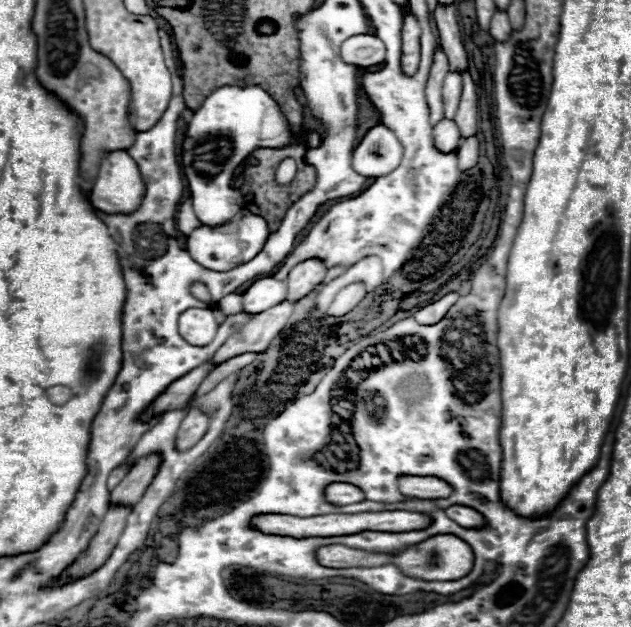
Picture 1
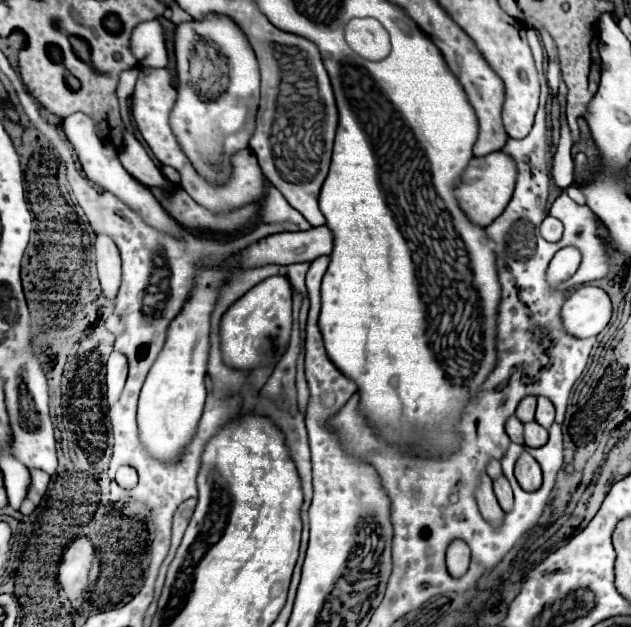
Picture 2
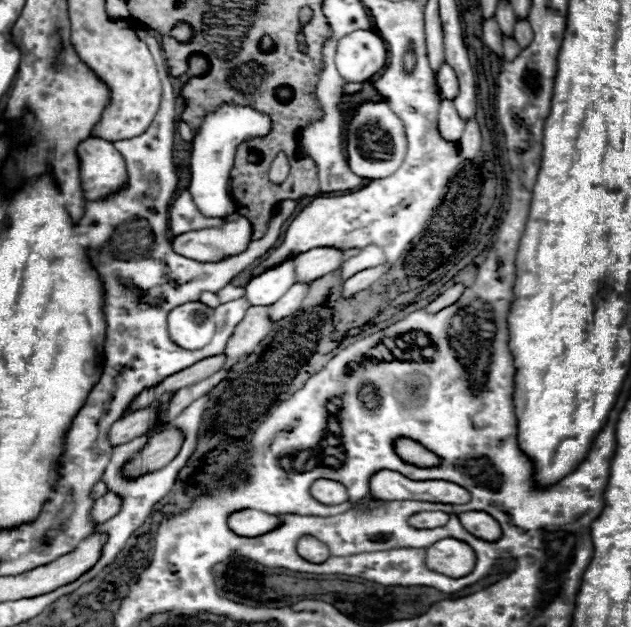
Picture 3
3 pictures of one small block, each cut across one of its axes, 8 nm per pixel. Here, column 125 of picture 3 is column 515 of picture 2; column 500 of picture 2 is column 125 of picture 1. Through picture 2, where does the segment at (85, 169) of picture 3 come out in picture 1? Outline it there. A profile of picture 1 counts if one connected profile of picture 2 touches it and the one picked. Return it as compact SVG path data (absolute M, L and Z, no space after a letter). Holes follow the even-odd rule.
M114 150L102 158L98 176L90 194L92 206L114 214L134 212L144 198L144 184L136 162L124 152Z

